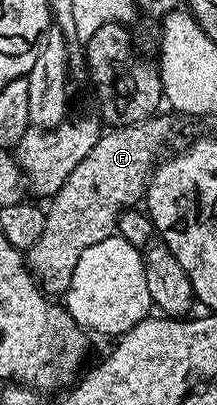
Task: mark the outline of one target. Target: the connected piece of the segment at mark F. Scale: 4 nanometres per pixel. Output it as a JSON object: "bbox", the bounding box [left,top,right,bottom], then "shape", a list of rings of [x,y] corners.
{"bbox":[25,115,176,294],"shape":[[[156,115],[141,123],[100,132],[93,151],[73,167],[69,179],[61,183],[61,191],[50,198],[48,205],[51,206],[45,209],[45,231],[41,231],[41,239],[25,253],[25,260],[44,293],[66,294],[81,255],[93,244],[112,237],[124,209],[138,206],[144,200],[151,174],[164,156],[163,148],[175,137],[176,118],[171,117]]]}

